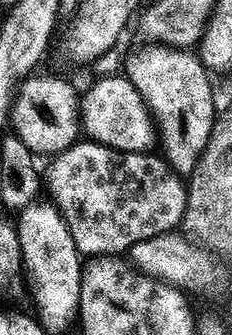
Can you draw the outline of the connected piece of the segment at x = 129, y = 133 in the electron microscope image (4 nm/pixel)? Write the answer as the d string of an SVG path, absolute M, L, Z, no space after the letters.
M127 77L104 78L98 81L85 96L83 93L79 107L83 135L96 145L109 147L120 154L147 154L157 145L155 121L143 96Z

